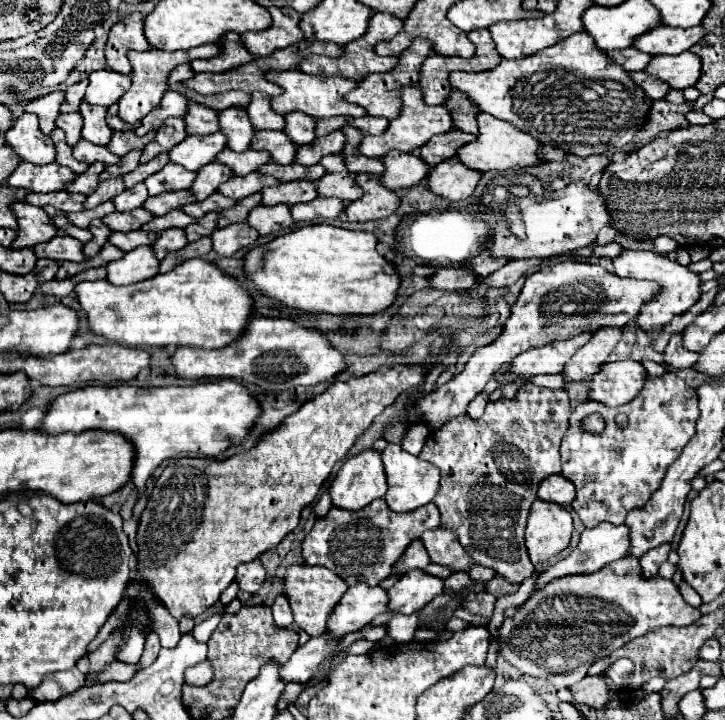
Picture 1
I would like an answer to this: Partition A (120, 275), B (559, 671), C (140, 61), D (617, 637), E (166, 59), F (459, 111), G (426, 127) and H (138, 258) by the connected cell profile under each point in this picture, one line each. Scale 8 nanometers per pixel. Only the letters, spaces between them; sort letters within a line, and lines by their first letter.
A H
B D
C E
F
G

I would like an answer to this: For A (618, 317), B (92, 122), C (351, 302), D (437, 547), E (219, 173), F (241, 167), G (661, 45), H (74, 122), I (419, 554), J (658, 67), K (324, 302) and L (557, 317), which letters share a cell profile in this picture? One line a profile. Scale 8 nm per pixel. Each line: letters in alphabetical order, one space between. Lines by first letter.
A L
B
C K
D
E
F
G
H
I
J

